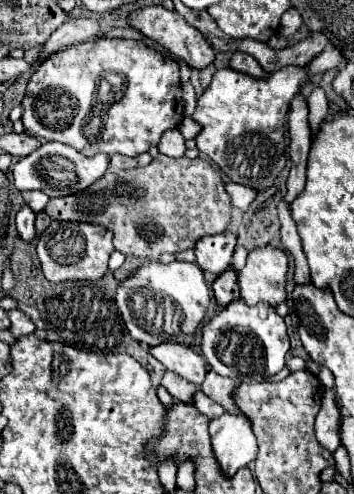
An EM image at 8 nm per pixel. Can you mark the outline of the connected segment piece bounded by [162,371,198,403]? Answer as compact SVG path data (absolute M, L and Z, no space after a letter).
M170 371L164 373L162 385L176 401L182 401L182 403L192 403L192 395L198 389L196 385L188 385L182 377L178 377L176 373L170 373Z

